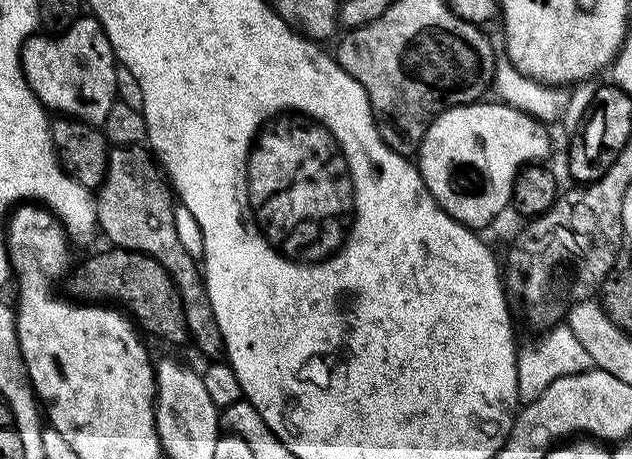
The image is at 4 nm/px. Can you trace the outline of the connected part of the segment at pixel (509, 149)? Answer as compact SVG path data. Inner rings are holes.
M481 100L479 102L469 102L467 106L455 106L449 110L444 110L436 119L426 128L426 136L420 142L418 151L418 169L424 186L430 192L430 196L434 196L436 203L442 207L445 212L454 220L458 220L462 225L469 228L481 228L480 226L488 226L504 209L509 209L512 202L512 189L514 188L514 180L521 169L529 164L540 164L545 161L544 157L552 150L552 142L548 139L549 127L545 123L536 118L532 118L524 111L518 111L514 107L510 107L499 100Z

